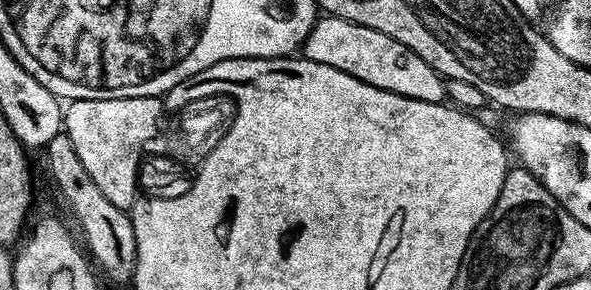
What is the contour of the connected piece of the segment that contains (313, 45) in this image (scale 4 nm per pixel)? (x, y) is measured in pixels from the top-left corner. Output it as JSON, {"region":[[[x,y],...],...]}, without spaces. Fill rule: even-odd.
{"region":[[[319,17],[312,32],[308,32],[301,53],[316,64],[328,64],[328,68],[348,72],[356,76],[356,80],[372,84],[372,88],[396,92],[412,100],[447,101],[446,82],[432,68],[432,64],[420,60],[420,56],[416,56],[412,48],[404,48],[400,40],[392,40],[392,36],[376,32],[376,28],[364,28],[364,24],[352,24],[343,18]]]}

